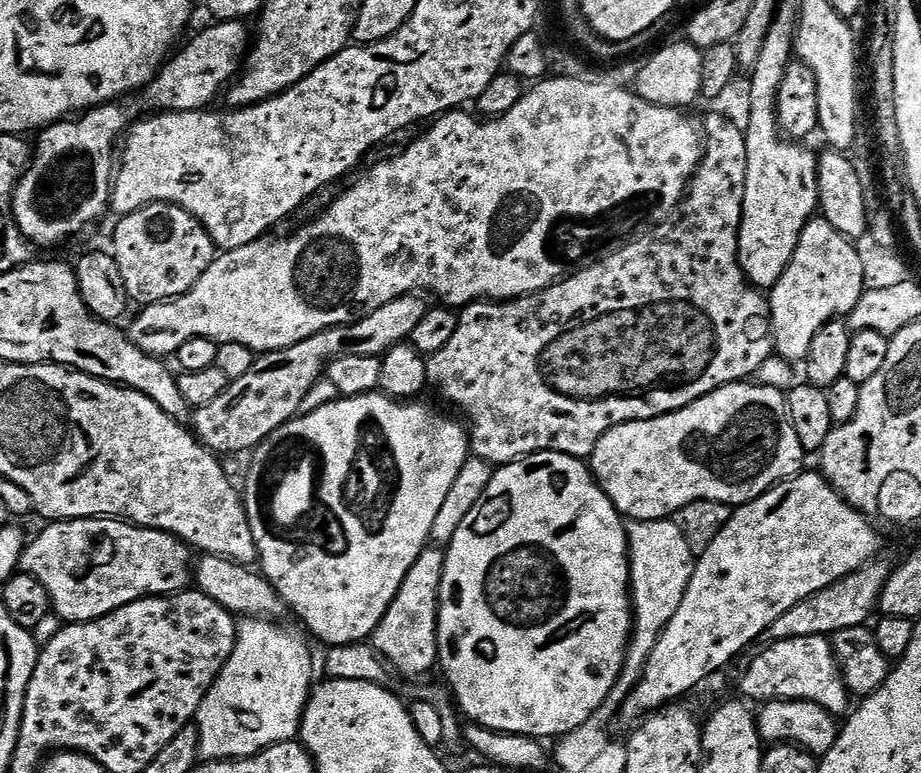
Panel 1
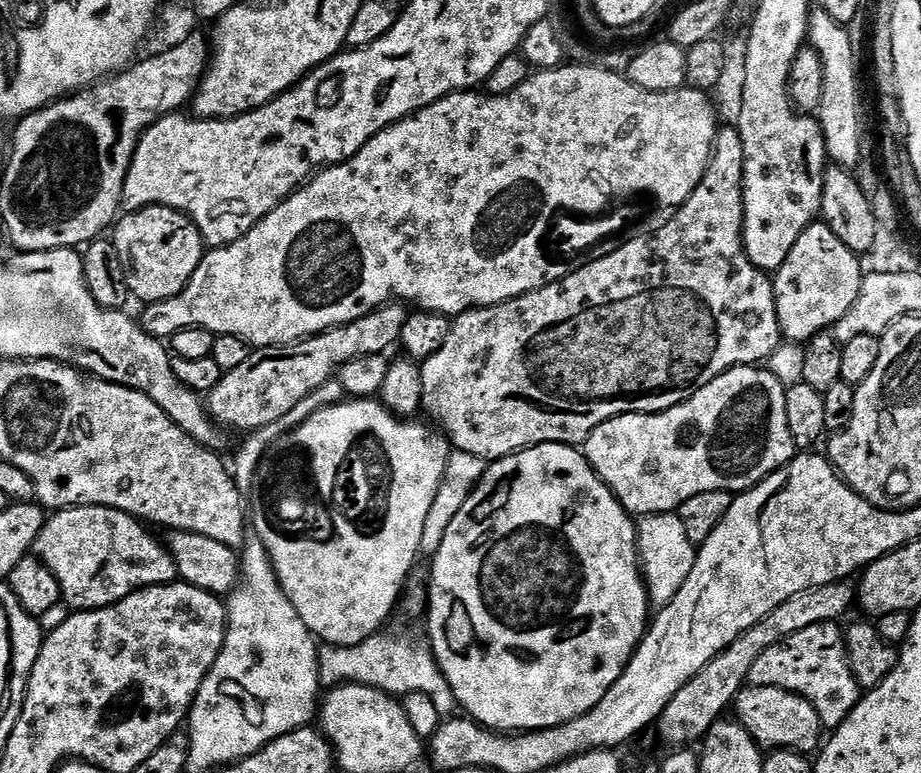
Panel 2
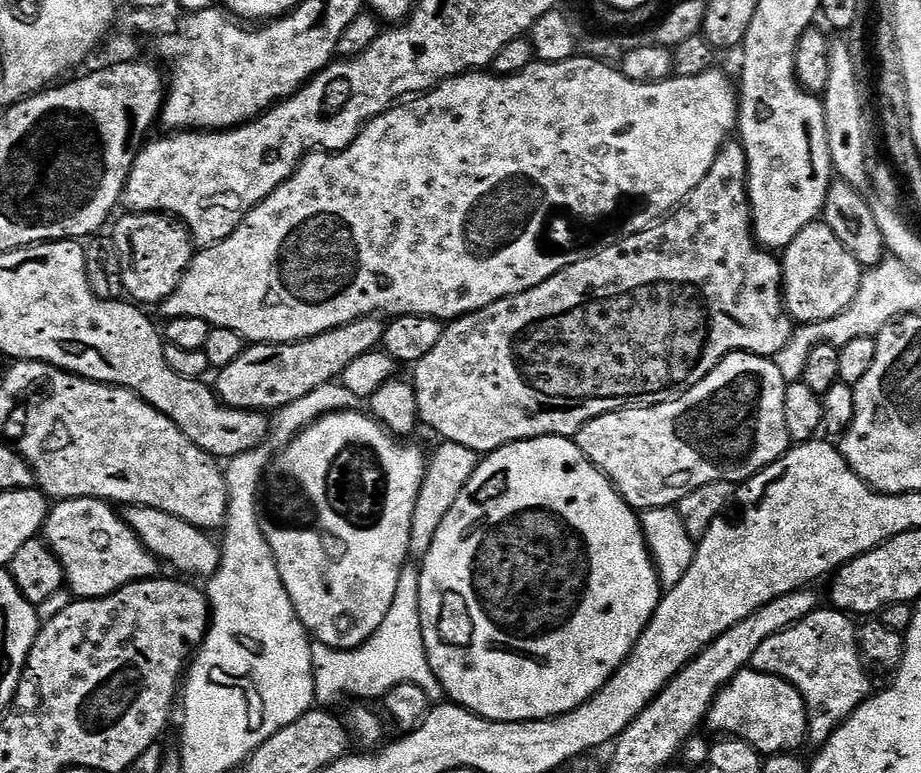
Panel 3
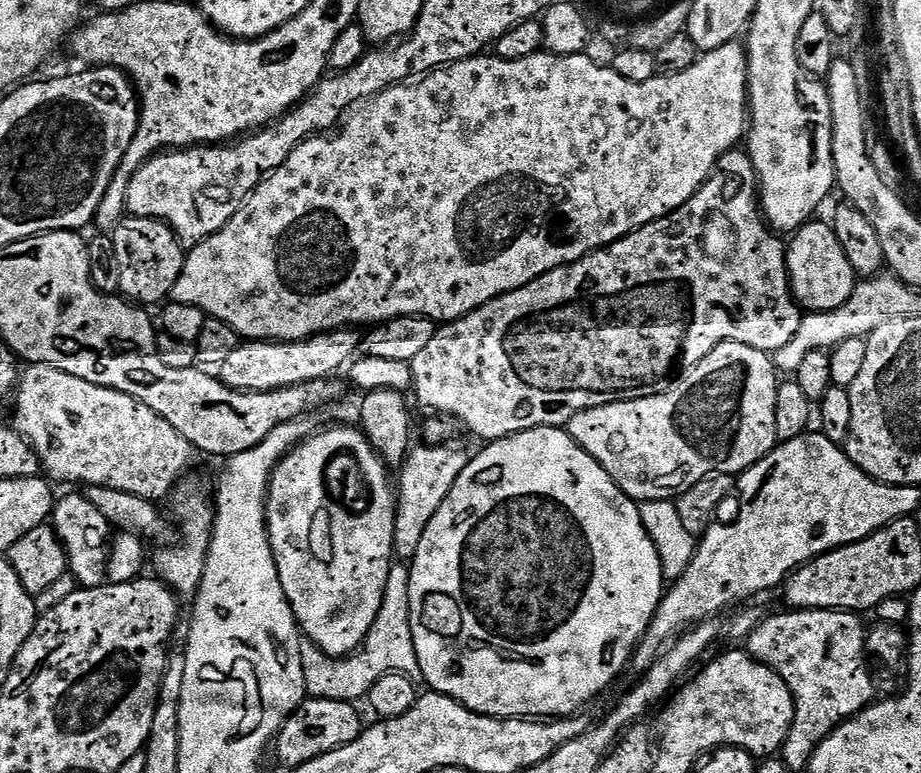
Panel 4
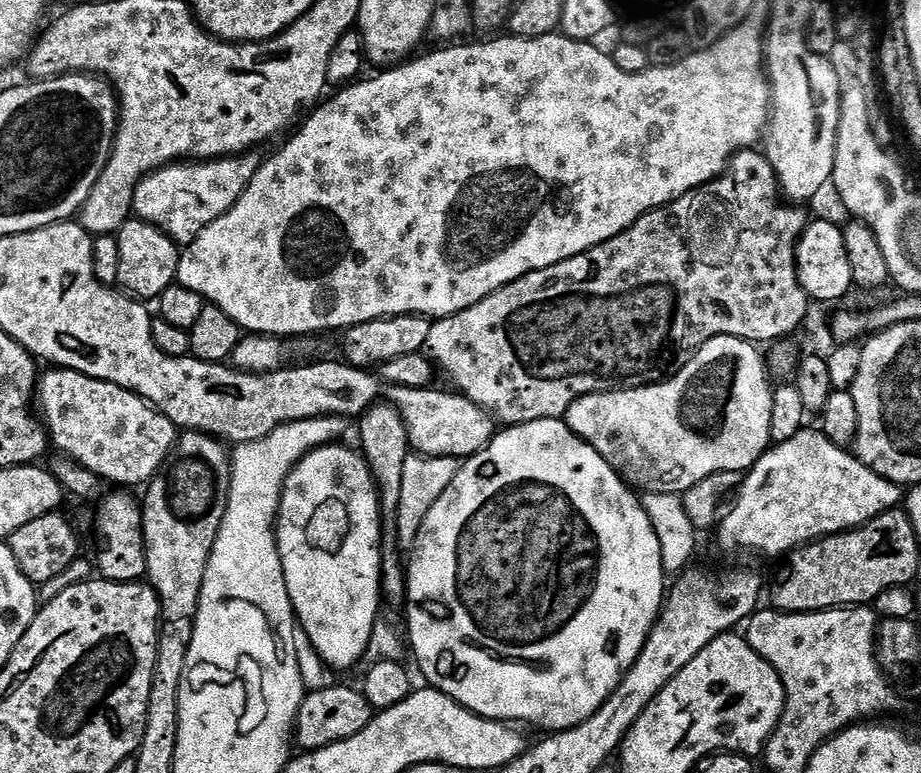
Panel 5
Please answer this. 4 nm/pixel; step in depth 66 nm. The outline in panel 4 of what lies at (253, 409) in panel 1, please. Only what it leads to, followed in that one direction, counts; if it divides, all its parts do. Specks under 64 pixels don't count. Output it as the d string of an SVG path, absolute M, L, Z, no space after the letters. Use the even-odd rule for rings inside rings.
M345 326L330 332L317 332L307 340L287 342L244 342L226 362L218 365L218 375L226 386L239 392L272 392L296 388L300 383L332 378L340 367L351 365L361 351L361 333Z

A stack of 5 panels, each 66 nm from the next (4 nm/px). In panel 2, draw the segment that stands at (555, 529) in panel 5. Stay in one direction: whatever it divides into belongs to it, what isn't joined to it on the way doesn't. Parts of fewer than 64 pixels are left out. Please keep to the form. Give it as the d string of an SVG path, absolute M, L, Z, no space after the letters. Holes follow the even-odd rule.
M539 444L533 448L524 448L521 452L515 452L513 456L491 461L487 465L483 478L477 482L476 488L466 498L466 502L463 503L461 510L451 519L450 526L447 527L446 534L443 535L442 546L439 546L435 556L431 557L430 564L432 564L432 577L427 577L426 580L428 585L428 610L426 613L428 638L426 640L430 645L432 656L439 664L446 682L450 684L450 690L453 691L457 705L461 709L465 708L468 711L465 713L475 720L477 724L489 730L495 730L500 734L541 732L544 728L553 728L559 724L570 722L574 718L586 714L594 706L598 706L598 702L602 702L602 698L610 690L610 686L614 686L614 682L618 682L618 678L623 674L625 666L632 661L632 656L636 653L636 647L643 640L644 633L648 631L650 623L648 608L650 609L650 601L648 599L648 587L644 585L644 574L640 567L640 549L636 546L636 526L633 517L620 505L615 494L600 481L599 476L588 465L588 460L584 456L583 451L577 450L570 444Z

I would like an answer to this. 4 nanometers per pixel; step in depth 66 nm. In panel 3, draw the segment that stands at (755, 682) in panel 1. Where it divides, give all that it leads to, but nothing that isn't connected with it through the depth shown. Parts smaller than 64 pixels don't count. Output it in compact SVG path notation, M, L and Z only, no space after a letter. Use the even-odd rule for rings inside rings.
M839 610L824 611L811 612L793 628L766 638L766 642L754 650L751 663L751 667L762 669L768 676L790 682L790 686L802 694L808 707L808 740L816 746L823 746L870 695L868 676L864 673L866 665L860 658L858 628L853 617Z

